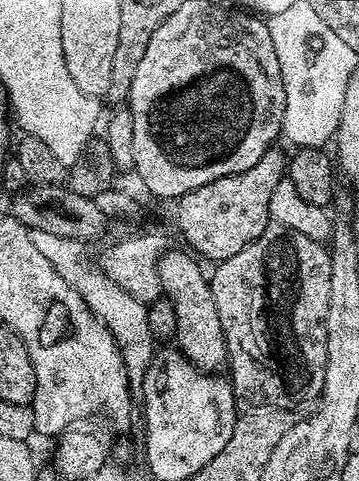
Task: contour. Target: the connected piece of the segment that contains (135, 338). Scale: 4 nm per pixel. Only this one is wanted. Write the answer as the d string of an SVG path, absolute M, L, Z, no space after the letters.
M33 230L31 239L37 252L41 252L41 256L45 256L45 260L49 260L49 264L53 264L53 268L57 268L57 272L78 292L81 300L85 300L88 308L102 322L121 352L123 363L127 369L127 378L131 382L132 395L142 395L146 370L150 367L151 359L157 353L155 337L149 332L149 316L146 305L137 301L133 296L129 296L117 284L113 284L113 280L107 277L96 263L94 266L87 259L88 247L76 238L62 238L53 236L49 232Z

